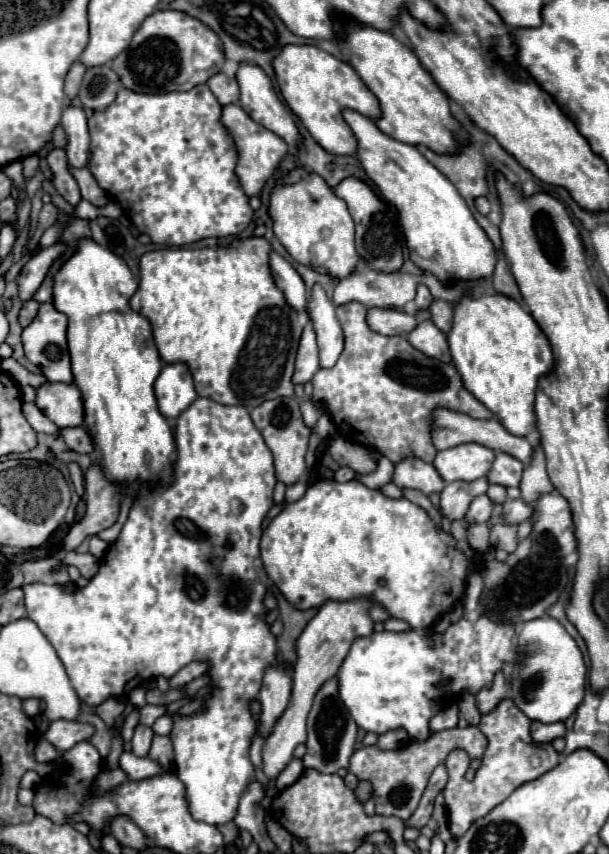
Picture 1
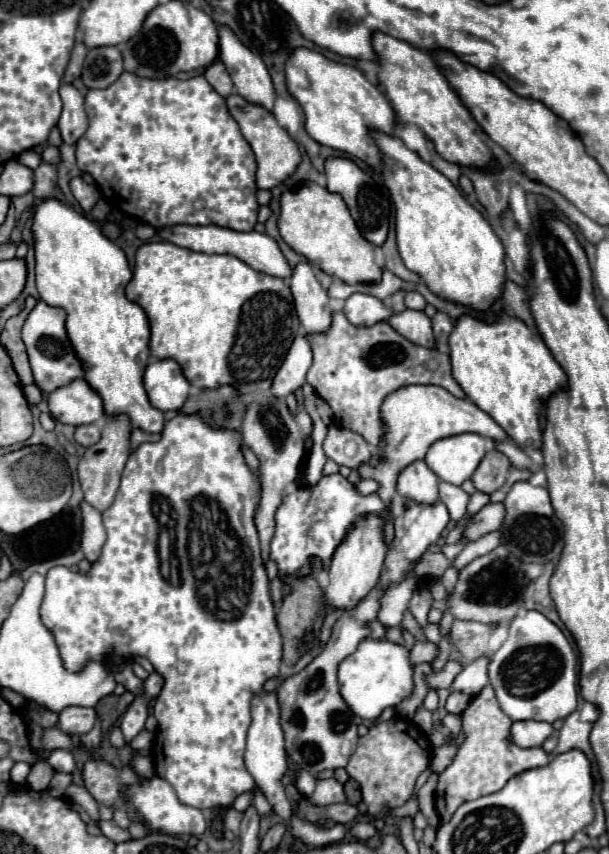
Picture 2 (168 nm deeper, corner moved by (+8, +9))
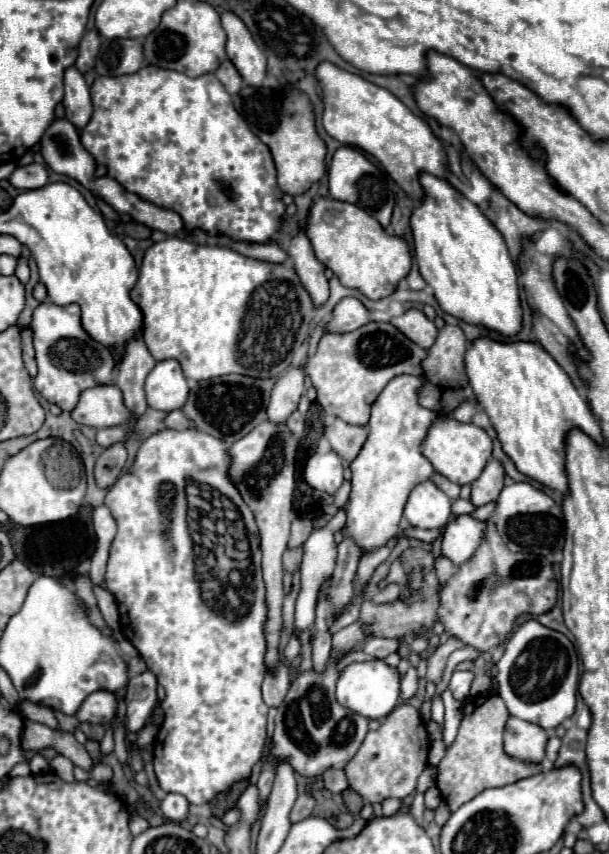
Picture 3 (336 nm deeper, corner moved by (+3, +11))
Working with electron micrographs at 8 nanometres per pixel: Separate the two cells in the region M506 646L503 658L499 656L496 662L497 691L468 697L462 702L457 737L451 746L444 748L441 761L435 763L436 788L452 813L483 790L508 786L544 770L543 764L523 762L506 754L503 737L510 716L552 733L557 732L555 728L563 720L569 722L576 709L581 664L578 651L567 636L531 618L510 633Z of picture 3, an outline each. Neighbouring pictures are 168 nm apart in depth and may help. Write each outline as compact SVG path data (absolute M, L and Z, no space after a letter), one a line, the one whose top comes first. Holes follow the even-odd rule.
M531 618L523 625L518 626L505 641L505 654L503 658L499 656L496 666L498 667L498 689L496 693L507 705L510 716L521 718L526 722L531 722L547 733L557 732L557 726L565 720L569 722L575 712L578 685L580 682L581 664L578 651L574 644L561 632L551 630L541 625L536 618Z
M496 691L466 698L462 702L461 710L462 719L457 737L451 746L444 748L441 761L435 763L436 788L452 813L483 790L508 786L544 770L543 764L523 762L506 754L503 737L510 714L507 705Z

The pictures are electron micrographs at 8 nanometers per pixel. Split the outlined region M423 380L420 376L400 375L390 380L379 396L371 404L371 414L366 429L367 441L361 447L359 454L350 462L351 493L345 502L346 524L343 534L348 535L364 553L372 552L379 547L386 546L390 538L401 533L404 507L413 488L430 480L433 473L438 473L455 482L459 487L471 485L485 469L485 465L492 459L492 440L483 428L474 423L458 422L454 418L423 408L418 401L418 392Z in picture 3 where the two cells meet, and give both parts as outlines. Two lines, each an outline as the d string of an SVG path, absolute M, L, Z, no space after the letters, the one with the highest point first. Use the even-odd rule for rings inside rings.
M400 375L390 380L379 396L371 404L371 414L366 429L368 430L367 441L361 447L359 454L353 462L350 462L351 493L349 500L345 502L346 524L343 534L348 535L356 545L363 549L364 553L372 552L379 547L386 546L390 538L401 533L402 525L399 527L399 520L403 522L404 507L409 499L413 488L430 480L433 477L434 469L427 458L423 456L423 440L427 436L427 429L441 416L433 410L423 408L418 401L418 392L423 380L420 376Z
M446 416L437 418L427 429L421 448L423 456L433 465L434 473L445 476L459 487L471 485L477 480L487 462L492 459L492 440L483 428L472 422L458 422Z

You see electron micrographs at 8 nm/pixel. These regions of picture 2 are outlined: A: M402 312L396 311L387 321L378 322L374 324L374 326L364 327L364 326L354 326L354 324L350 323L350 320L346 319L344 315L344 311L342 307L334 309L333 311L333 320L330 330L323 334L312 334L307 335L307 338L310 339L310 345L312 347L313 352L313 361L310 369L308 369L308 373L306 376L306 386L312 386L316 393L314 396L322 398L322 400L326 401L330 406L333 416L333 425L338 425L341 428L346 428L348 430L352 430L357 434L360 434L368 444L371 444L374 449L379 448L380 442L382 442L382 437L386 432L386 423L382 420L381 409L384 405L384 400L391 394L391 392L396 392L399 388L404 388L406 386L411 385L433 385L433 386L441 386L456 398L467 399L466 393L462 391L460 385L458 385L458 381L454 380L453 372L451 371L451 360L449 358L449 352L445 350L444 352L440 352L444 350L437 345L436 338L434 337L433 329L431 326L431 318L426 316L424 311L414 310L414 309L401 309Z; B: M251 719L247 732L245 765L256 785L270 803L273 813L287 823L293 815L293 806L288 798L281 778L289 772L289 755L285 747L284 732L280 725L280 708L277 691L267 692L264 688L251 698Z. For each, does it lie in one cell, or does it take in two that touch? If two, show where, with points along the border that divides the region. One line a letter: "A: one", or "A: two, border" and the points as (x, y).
A: two, border (387, 321), (414, 343), (426, 347), (439, 347)
B: one

